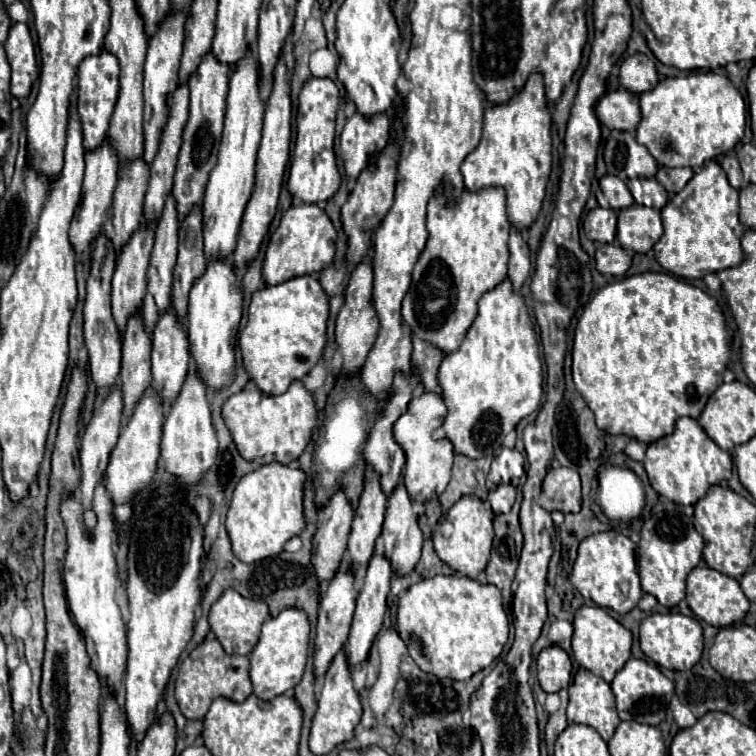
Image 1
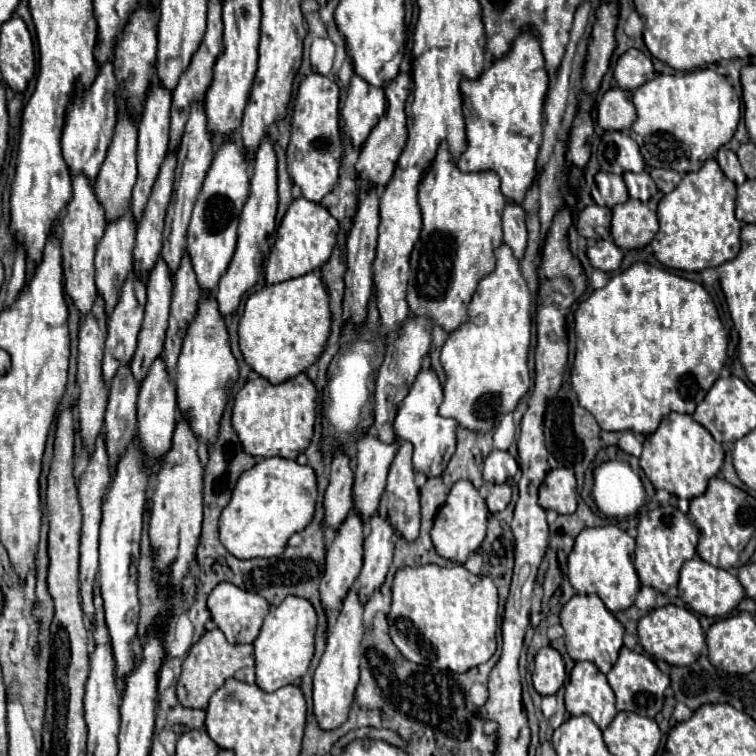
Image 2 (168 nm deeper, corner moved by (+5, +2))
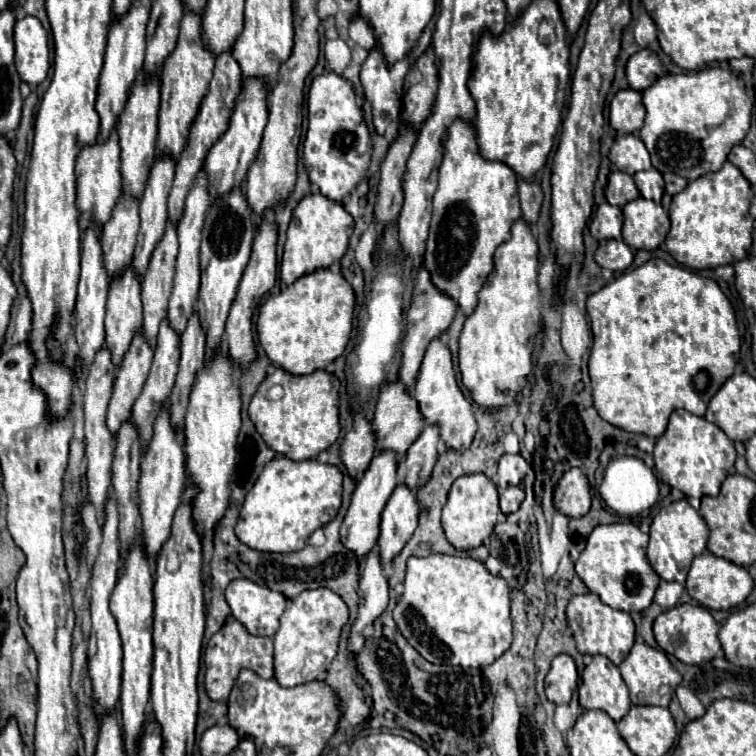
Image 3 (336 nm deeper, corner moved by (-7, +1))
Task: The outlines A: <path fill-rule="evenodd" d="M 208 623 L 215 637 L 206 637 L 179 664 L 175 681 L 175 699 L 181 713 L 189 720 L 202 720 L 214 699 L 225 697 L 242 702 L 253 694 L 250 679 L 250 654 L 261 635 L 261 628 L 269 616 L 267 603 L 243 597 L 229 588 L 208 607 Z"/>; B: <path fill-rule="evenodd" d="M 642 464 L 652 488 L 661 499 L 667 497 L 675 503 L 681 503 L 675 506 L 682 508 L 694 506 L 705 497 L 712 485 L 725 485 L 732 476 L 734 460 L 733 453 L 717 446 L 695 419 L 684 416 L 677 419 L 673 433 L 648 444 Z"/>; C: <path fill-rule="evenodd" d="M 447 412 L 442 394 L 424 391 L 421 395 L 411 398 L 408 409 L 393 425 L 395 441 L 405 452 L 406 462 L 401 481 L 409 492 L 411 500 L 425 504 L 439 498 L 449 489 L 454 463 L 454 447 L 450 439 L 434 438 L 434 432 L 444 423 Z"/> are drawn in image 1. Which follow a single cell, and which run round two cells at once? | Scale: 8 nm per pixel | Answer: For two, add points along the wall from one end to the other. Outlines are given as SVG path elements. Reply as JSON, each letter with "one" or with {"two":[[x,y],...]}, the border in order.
{"A":{"two":[[215,636],[228,654],[245,654],[249,656]]},"B":"one","C":"one"}

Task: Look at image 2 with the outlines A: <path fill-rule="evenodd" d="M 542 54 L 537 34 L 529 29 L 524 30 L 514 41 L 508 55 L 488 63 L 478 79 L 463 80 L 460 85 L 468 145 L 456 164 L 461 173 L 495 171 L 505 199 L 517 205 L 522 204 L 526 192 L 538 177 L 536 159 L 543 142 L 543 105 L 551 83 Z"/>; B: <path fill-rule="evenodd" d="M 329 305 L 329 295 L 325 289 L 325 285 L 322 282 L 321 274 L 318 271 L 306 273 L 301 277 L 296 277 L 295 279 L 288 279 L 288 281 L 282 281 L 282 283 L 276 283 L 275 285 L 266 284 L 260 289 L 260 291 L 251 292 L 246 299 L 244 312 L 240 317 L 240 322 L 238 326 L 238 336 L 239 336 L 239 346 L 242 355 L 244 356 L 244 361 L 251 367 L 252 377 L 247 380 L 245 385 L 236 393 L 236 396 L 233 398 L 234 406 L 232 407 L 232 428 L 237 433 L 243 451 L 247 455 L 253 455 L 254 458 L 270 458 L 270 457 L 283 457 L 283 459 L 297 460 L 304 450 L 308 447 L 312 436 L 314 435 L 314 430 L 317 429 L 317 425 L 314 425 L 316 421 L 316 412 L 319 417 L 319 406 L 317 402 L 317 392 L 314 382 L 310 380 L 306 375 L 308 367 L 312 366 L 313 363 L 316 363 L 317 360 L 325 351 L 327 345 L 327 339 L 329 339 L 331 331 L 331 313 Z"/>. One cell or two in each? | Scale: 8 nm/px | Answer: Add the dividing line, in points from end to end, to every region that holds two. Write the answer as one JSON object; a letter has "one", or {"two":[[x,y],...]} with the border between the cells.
{"A":"one","B":{"two":[[304,372],[300,372],[277,384],[270,383],[262,376],[254,375]]}}

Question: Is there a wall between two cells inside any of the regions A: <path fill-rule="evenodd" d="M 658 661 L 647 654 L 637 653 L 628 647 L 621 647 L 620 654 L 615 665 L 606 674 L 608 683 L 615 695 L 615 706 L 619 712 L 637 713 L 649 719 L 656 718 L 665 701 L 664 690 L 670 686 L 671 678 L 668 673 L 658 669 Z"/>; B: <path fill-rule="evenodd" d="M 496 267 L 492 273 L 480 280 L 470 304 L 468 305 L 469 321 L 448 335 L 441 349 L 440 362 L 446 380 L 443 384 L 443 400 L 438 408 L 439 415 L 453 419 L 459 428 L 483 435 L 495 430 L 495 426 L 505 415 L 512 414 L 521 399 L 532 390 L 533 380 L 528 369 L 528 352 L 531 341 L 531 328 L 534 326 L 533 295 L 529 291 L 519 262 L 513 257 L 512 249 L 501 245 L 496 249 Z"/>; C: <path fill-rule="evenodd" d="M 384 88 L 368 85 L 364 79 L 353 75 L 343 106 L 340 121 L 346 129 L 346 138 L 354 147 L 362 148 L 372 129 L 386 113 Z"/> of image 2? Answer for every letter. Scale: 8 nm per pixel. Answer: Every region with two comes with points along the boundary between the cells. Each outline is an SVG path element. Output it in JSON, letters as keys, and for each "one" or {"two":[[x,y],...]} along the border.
{"A":"one","B":"one","C":"one"}

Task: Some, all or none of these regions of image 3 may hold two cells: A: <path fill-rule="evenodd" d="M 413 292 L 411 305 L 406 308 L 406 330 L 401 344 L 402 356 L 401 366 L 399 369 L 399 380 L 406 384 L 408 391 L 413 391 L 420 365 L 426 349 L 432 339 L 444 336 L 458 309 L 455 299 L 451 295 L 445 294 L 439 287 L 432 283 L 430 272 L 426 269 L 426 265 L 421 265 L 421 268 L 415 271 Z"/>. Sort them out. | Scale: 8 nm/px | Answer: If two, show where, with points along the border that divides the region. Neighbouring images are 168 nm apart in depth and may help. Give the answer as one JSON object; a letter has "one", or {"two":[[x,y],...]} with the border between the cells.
{"A":"one"}

